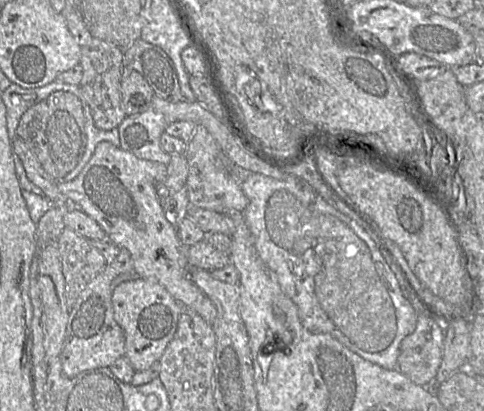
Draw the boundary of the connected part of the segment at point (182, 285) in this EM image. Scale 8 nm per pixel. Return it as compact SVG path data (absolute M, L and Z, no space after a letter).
M102 141L79 175L72 181L58 181L57 187L72 207L78 207L99 224L110 242L129 251L133 272L138 277L156 280L181 306L195 311L213 325L216 308L190 279L186 248L158 198L158 186L166 177L167 165L137 158L108 141Z

